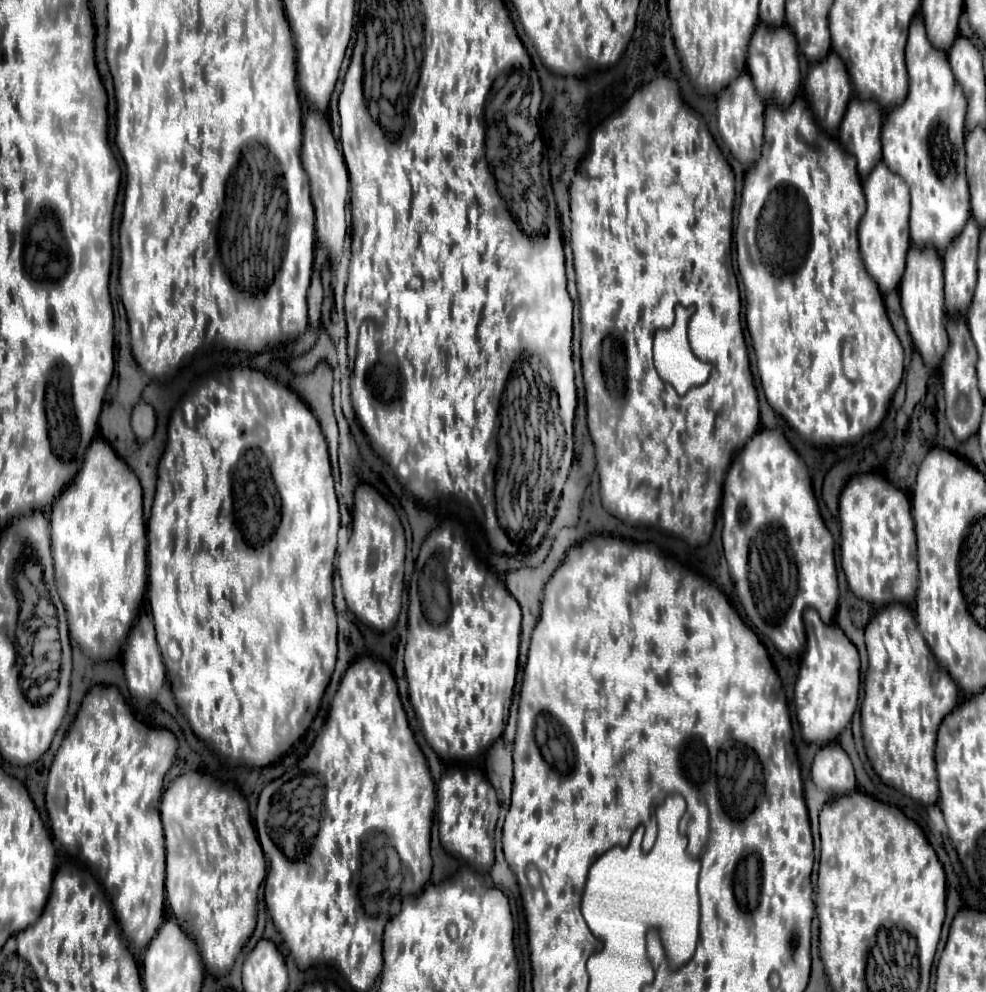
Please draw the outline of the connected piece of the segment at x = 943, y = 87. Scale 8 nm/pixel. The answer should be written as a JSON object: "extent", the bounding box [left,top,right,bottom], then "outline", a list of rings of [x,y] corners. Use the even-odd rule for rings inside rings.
{"extent":[881,16,969,254],"outline":[[[915,16],[909,28],[907,38],[907,72],[909,72],[909,92],[907,98],[895,106],[883,124],[881,144],[883,144],[883,162],[899,174],[911,194],[911,242],[915,246],[933,246],[939,254],[945,252],[945,246],[957,236],[967,224],[969,210],[969,188],[965,180],[965,116],[967,116],[967,98],[953,76],[949,58],[943,50],[937,50],[925,30],[923,16]]]}

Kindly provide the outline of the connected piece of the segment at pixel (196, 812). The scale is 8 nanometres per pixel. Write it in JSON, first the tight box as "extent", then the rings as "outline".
{"extent":[161,770,265,976],"outline":[[[191,770],[173,780],[165,790],[161,820],[167,848],[167,910],[197,942],[205,968],[215,976],[227,974],[243,944],[255,930],[257,892],[265,878],[265,858],[249,818],[247,802],[235,784],[219,782],[205,772]]]}

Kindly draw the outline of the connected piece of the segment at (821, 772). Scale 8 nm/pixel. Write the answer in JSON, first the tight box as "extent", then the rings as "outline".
{"extent":[811,742,857,794],"outline":[[[829,742],[815,754],[811,776],[819,788],[835,794],[849,794],[857,788],[853,764],[839,742]]]}

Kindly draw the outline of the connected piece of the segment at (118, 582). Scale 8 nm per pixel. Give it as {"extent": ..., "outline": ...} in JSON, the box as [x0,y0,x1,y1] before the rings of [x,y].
{"extent":[51,438,147,660],"outline":[[[95,438],[85,454],[85,462],[73,482],[59,494],[51,512],[51,546],[55,580],[67,610],[69,634],[79,648],[95,660],[107,660],[121,652],[147,585],[147,537],[143,520],[143,492],[135,472],[117,456],[113,446]]]}

